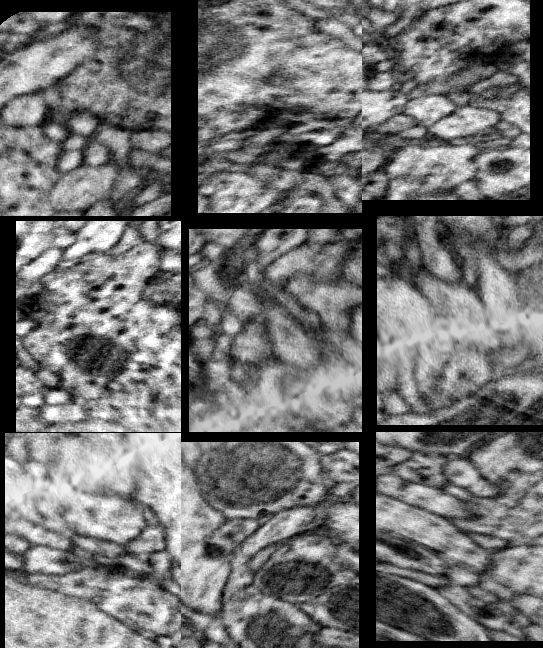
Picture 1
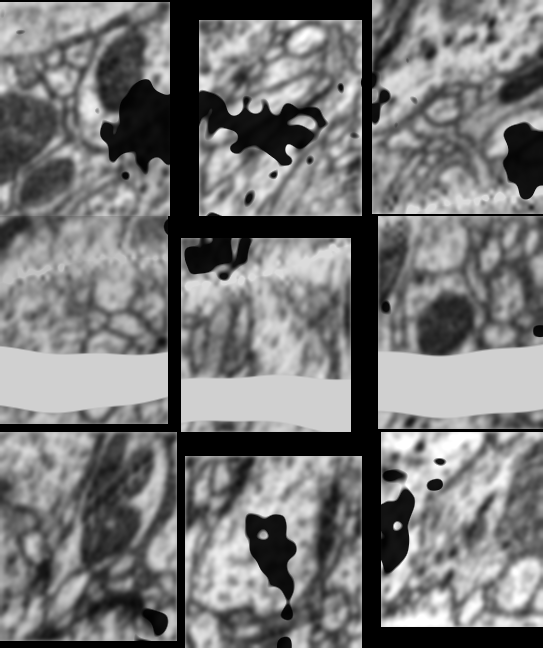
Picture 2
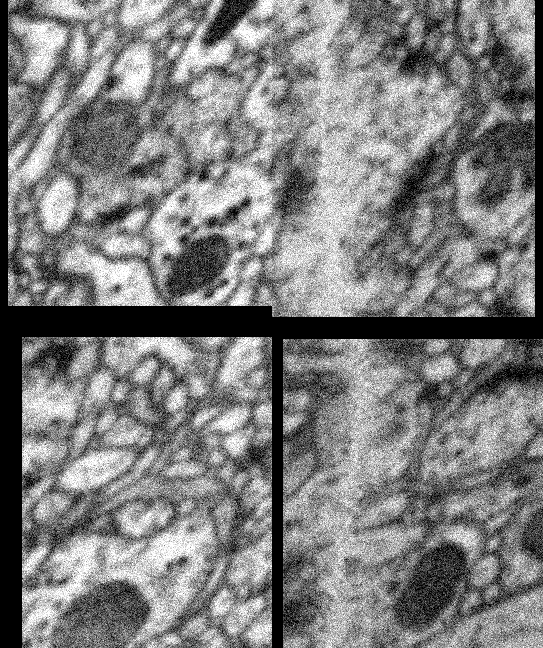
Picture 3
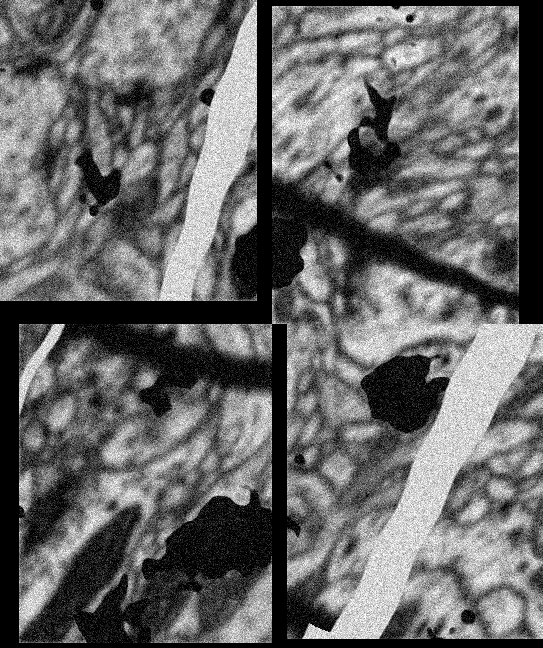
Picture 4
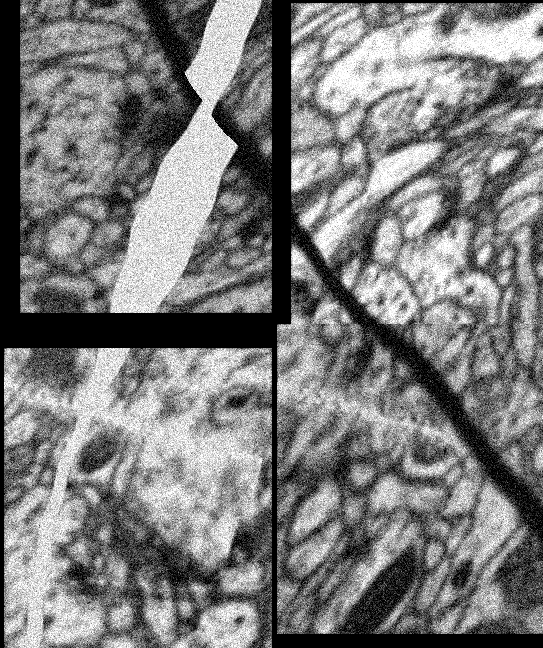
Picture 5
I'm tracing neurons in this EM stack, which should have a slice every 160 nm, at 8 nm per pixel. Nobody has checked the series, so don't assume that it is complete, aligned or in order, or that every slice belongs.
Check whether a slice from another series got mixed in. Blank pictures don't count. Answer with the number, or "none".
none

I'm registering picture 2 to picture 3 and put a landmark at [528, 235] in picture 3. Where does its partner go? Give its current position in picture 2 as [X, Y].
[82, 449]

